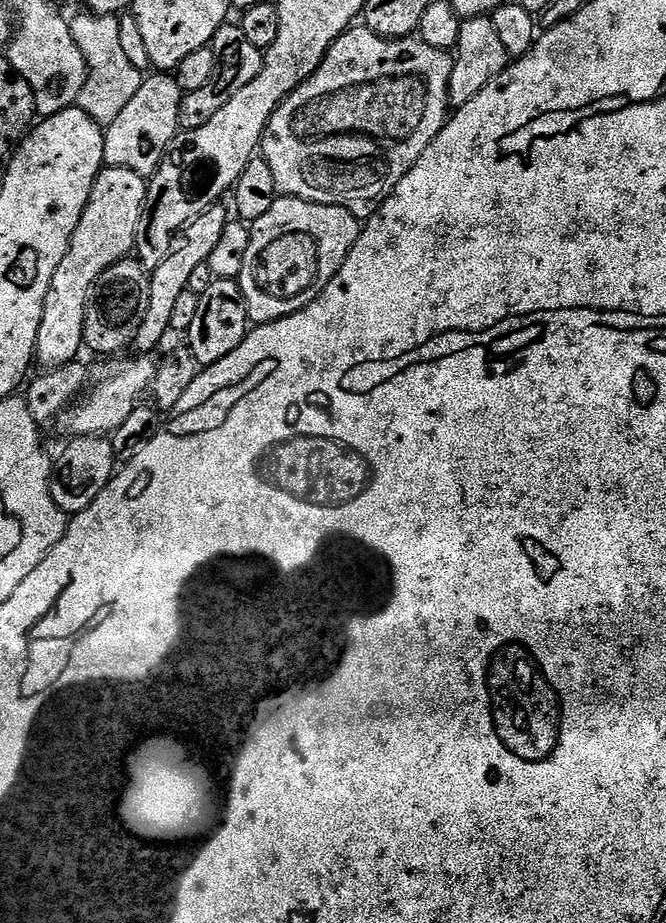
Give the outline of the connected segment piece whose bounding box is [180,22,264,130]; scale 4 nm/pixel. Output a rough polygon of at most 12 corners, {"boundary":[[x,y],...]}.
{"boundary":[[224,23],[210,47],[216,73],[181,95],[180,127],[206,126],[246,82],[264,52]]}

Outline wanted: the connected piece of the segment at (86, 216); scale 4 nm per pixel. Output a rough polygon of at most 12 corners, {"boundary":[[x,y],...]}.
{"boundary":[[103,167],[58,262],[34,357],[71,364],[88,295],[131,257],[148,180]]}

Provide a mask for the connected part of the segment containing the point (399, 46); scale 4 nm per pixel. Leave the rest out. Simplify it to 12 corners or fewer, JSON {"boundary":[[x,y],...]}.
{"boundary":[[342,33],[270,118],[277,193],[371,214],[450,116],[453,53]]}

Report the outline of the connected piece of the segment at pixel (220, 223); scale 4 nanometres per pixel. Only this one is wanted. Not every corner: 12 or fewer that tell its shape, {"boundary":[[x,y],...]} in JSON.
{"boundary":[[223,203],[194,218],[151,269],[150,306],[134,348],[155,348],[170,332],[178,294],[207,264],[230,222]]}

